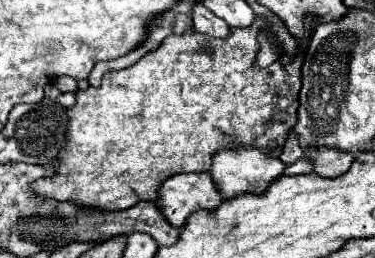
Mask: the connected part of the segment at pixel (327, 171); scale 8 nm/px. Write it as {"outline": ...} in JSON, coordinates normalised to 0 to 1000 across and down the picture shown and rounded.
{"outline":[[[819,570],[819,585],[835,616],[835,663],[856,686],[904,686],[941,632],[941,601],[893,570]]]}

